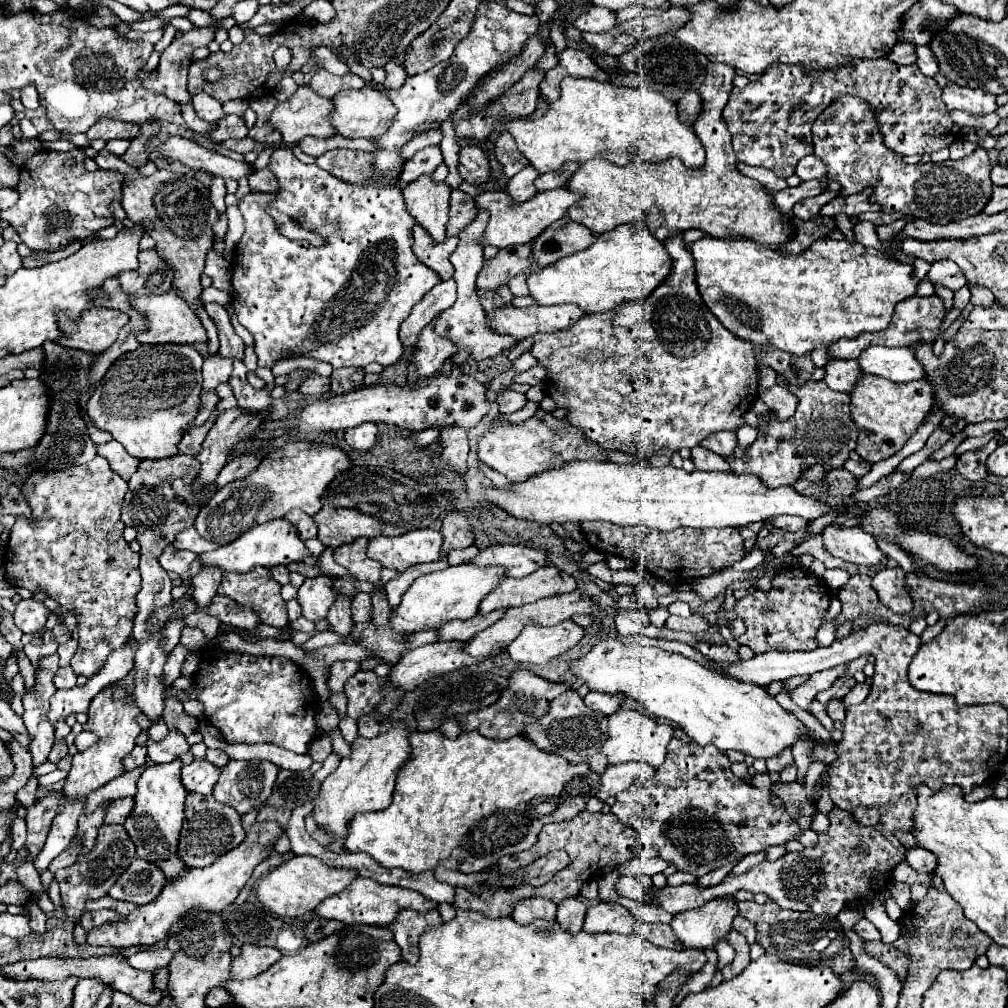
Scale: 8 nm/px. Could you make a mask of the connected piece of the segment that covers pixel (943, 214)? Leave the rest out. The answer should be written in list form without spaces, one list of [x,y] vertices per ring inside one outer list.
[[[842,95],[838,97],[812,127],[814,155],[826,163],[826,177],[842,185],[840,197],[864,191],[866,187],[876,189],[870,201],[880,203],[886,213],[902,213],[922,217],[936,225],[952,223],[968,215],[978,215],[990,199],[992,163],[984,147],[978,147],[972,155],[960,161],[944,163],[904,163],[902,155],[884,145],[884,137],[878,127],[878,113],[864,99]]]

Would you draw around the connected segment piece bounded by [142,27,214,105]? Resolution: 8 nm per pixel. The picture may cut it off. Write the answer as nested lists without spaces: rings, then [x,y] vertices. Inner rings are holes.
[[[214,27],[210,29],[192,29],[180,37],[176,37],[170,47],[160,55],[160,65],[156,75],[148,75],[142,79],[144,87],[154,87],[154,91],[174,99],[176,103],[188,103],[190,93],[186,91],[186,75],[188,75],[188,55],[196,47],[204,47],[214,39]]]

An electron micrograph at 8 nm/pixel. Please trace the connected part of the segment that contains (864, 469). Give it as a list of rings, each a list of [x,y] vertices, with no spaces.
[[[848,459],[846,463],[844,463],[844,469],[848,469],[856,479],[860,479],[860,477],[864,477],[868,471],[870,471],[870,463],[866,463],[866,461],[862,461],[862,463],[856,463],[856,461],[852,461],[852,459]]]

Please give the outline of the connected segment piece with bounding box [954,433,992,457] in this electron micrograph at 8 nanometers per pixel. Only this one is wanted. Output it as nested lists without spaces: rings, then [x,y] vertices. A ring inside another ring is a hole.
[[[988,433],[988,435],[984,435],[984,437],[968,437],[968,439],[964,439],[964,441],[956,447],[954,455],[956,455],[956,457],[960,457],[960,455],[962,455],[962,453],[966,453],[966,451],[980,449],[980,447],[984,447],[984,443],[988,443],[990,439],[992,439],[992,433]]]

